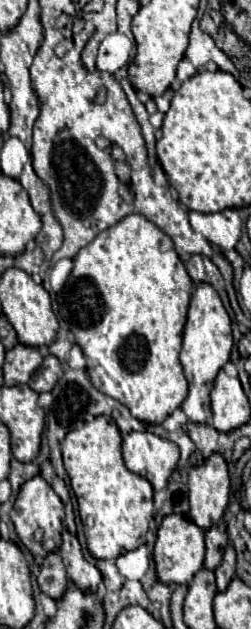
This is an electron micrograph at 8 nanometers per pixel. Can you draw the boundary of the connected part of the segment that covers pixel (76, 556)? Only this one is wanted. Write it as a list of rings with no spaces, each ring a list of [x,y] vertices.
[[[68,530],[62,532],[62,546],[58,550],[58,554],[64,560],[68,578],[82,590],[96,590],[98,582],[102,580],[98,568],[94,568],[94,564],[90,564],[80,548],[80,542],[74,534],[70,534]]]

